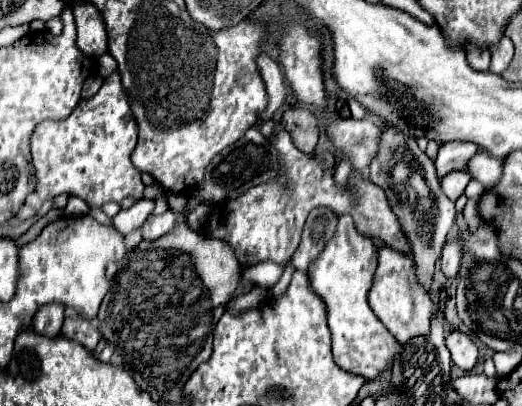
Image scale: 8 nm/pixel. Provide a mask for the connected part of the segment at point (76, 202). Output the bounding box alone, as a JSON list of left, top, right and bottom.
[64,196,88,216]

